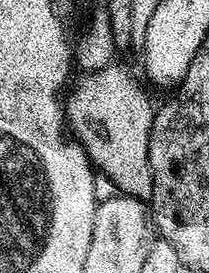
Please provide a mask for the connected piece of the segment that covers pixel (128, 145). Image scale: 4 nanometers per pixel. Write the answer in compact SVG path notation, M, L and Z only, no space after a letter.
M118 63L88 72L65 101L65 117L74 138L79 141L91 164L116 185L124 197L150 198L153 175L149 163L151 124L157 109L130 73Z

